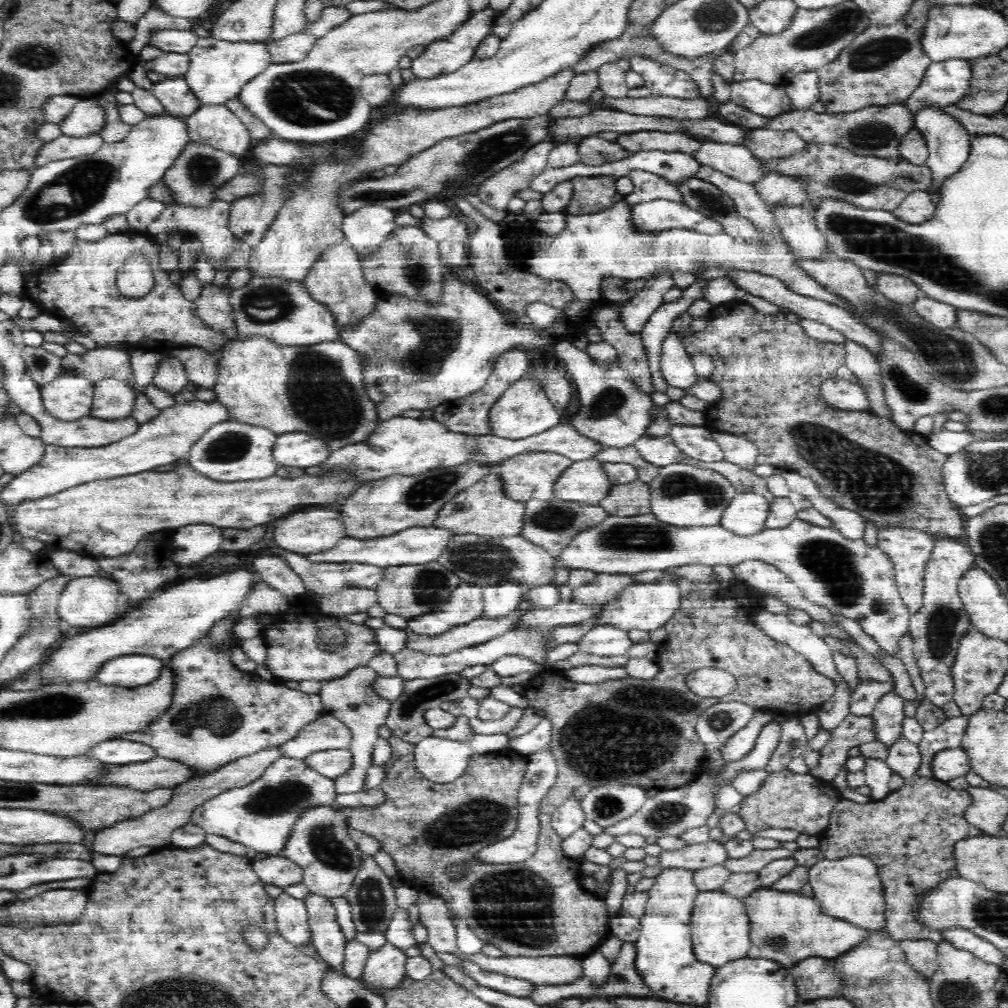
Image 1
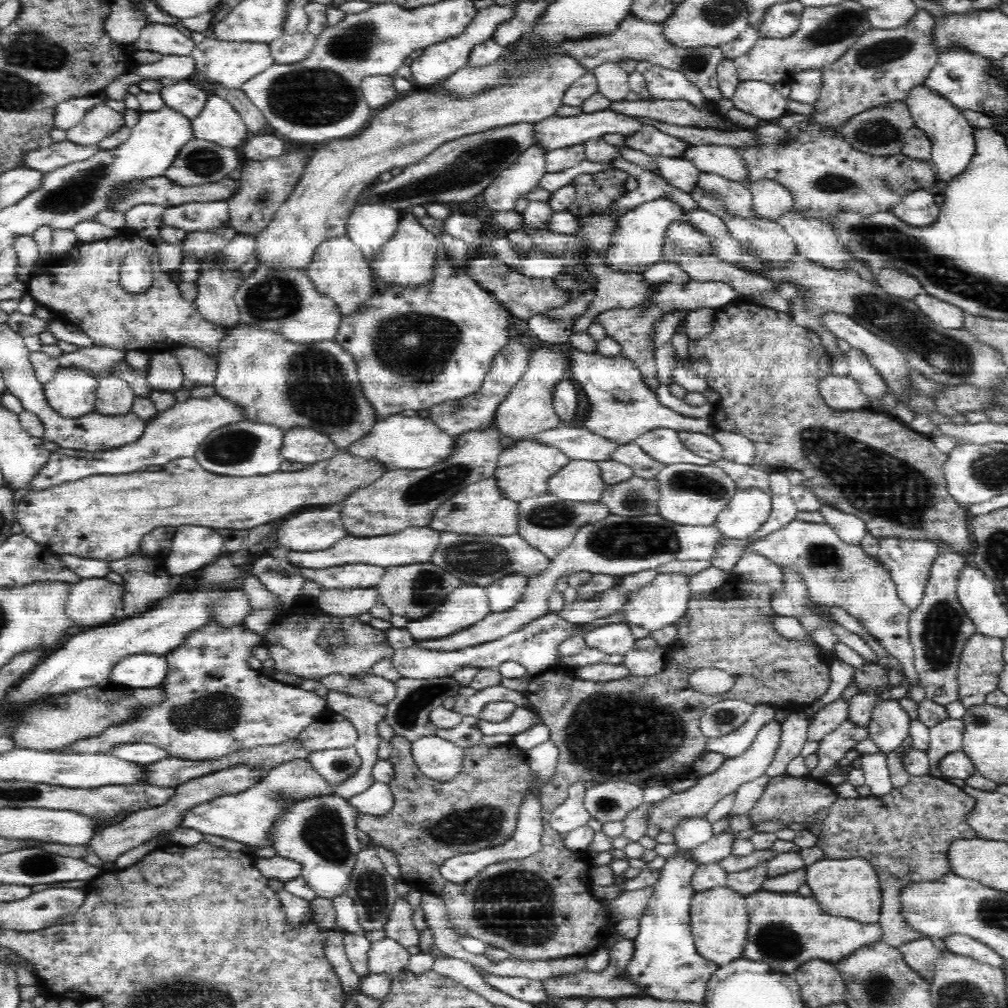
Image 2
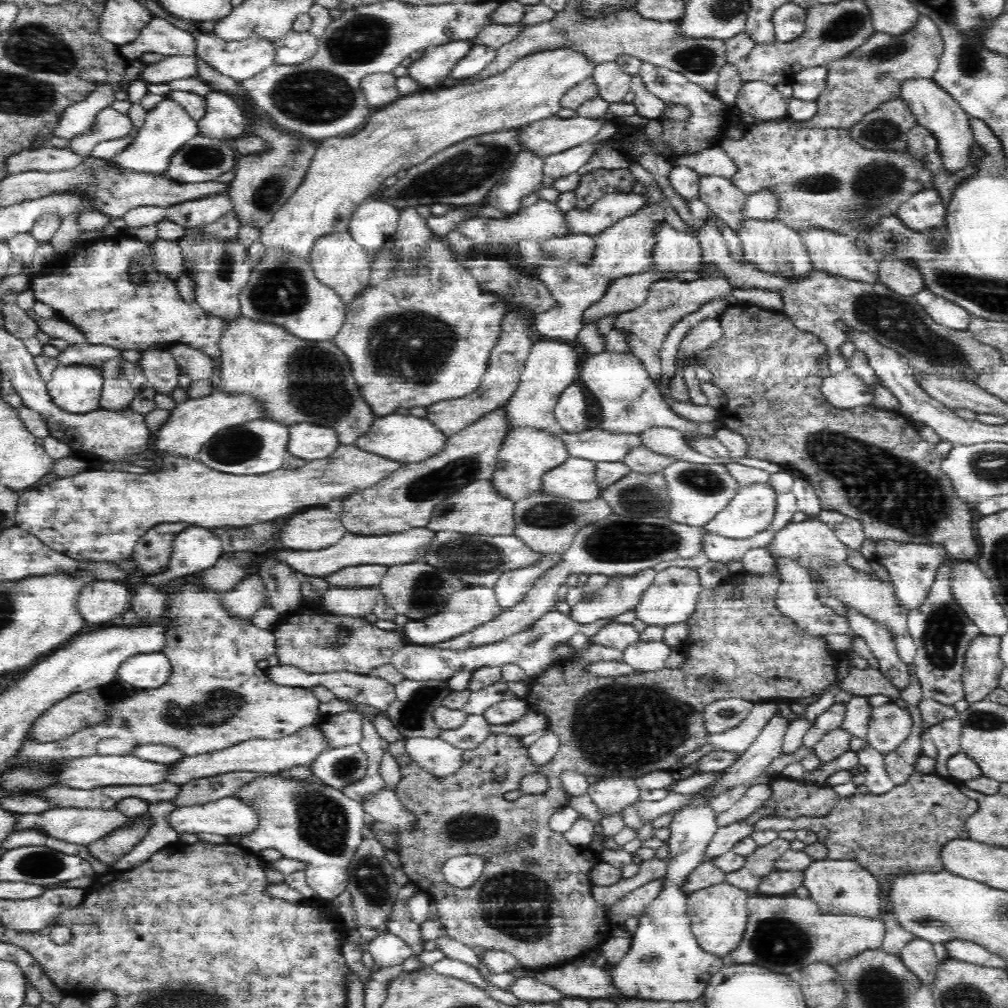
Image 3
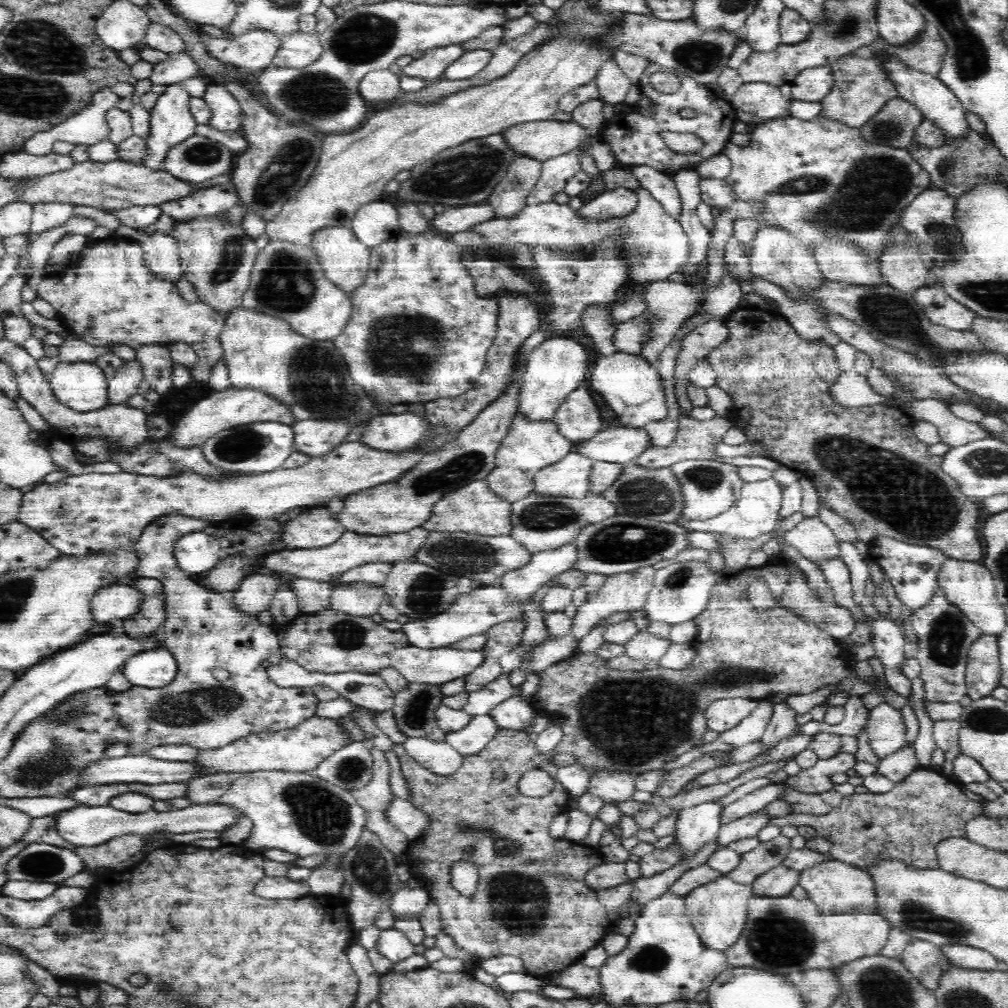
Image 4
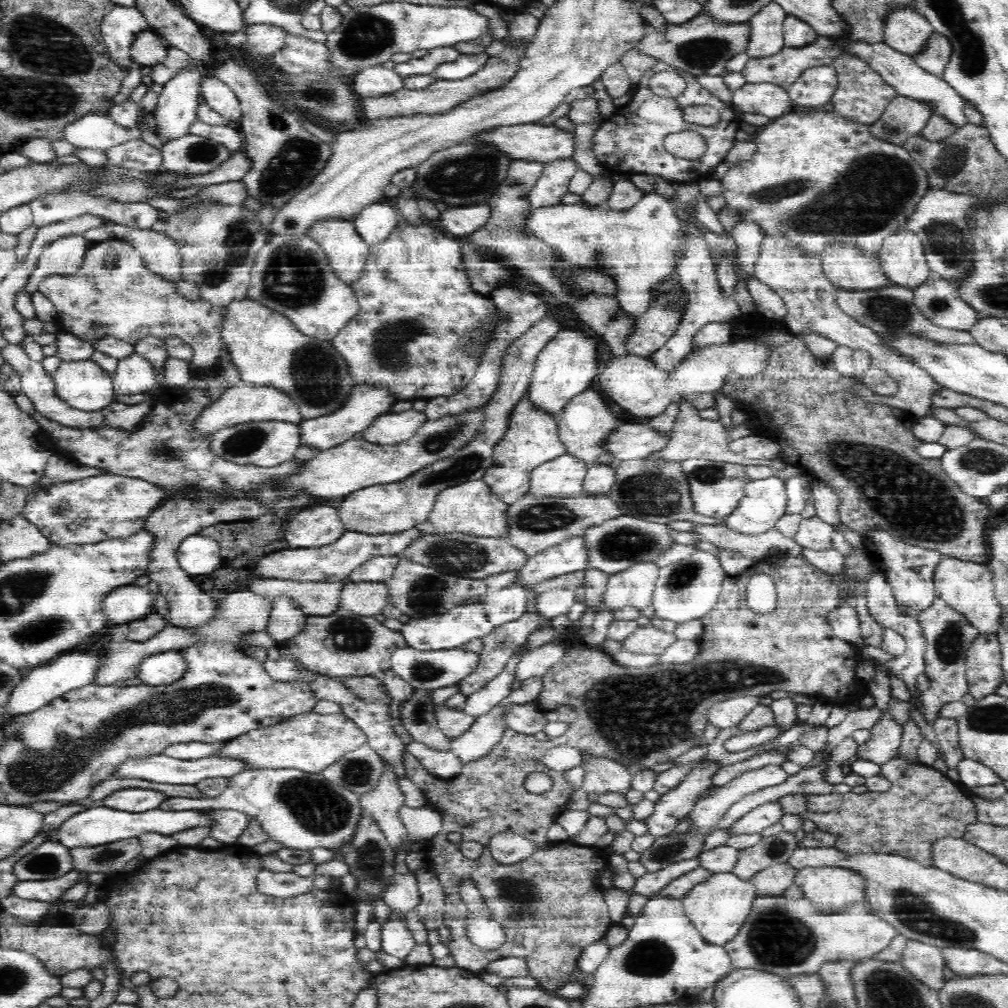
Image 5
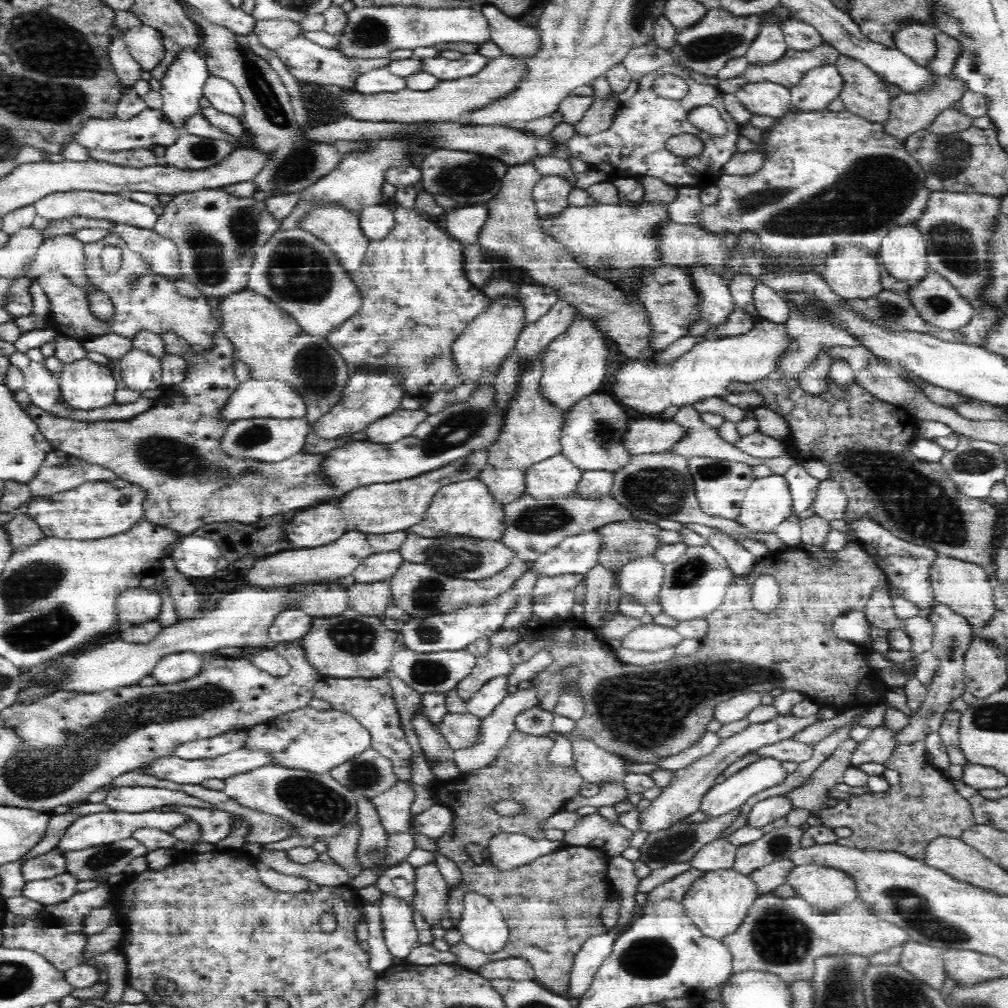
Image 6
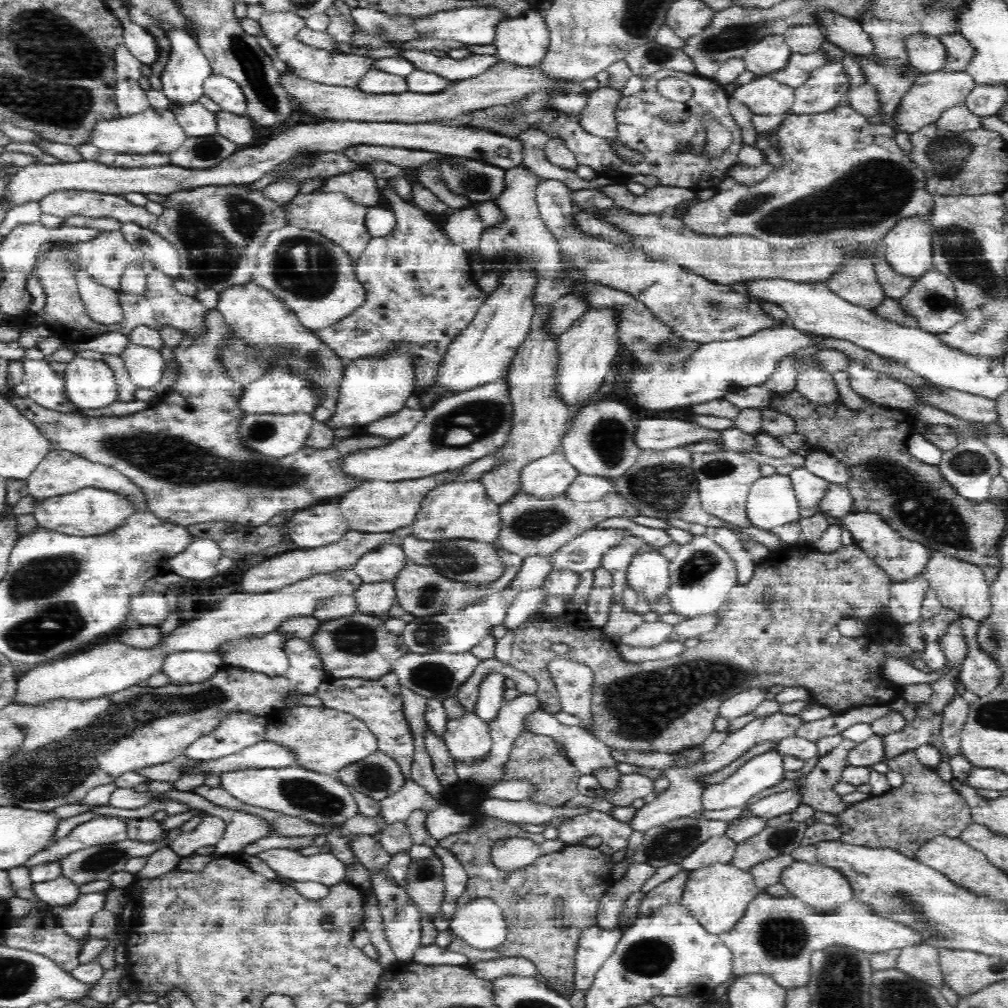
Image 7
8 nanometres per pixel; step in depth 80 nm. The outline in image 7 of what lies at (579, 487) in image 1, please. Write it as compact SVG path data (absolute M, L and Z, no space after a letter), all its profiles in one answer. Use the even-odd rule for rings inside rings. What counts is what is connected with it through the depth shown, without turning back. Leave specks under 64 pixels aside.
M562 446L520 468L520 492L548 498L564 495L578 471L566 460Z

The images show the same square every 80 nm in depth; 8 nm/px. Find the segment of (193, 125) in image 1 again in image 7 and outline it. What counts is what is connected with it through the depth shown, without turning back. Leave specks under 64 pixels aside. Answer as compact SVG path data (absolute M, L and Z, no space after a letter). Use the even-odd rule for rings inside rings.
M212 72L203 84L203 95L209 97L229 113L246 115L248 98L244 90L232 77Z

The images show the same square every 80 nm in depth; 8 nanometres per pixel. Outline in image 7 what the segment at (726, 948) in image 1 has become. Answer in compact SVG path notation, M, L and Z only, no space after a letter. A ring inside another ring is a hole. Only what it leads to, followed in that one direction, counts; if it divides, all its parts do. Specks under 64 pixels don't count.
M724 862L708 864L685 872L684 890L680 903L689 910L708 932L720 934L732 929L744 916L749 904L762 890L756 886L751 872Z

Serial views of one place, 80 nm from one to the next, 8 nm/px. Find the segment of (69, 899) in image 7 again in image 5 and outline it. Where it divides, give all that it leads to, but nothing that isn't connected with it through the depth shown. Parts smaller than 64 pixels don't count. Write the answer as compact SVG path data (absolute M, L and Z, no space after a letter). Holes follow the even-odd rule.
M72 869L52 880L22 881L14 887L14 895L41 903L55 903L62 900L81 877Z

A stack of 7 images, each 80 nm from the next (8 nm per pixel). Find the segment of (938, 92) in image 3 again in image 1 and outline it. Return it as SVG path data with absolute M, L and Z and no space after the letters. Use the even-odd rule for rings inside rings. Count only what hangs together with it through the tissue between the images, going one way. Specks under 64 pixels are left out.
M921 101L921 106L913 113L913 119L915 128L918 129L927 140L930 151L925 163L932 169L933 183L932 186L928 188L928 191L938 190L947 178L954 176L954 174L964 168L973 149L973 136L960 120L945 110L942 105L936 103Z

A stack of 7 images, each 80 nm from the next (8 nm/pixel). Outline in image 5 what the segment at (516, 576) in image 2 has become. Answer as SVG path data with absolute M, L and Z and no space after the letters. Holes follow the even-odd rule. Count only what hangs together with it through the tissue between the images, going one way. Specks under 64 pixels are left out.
M585 535L572 536L555 547L543 550L527 559L519 582L526 581L531 588L540 580L576 571L586 571L588 568L589 544Z

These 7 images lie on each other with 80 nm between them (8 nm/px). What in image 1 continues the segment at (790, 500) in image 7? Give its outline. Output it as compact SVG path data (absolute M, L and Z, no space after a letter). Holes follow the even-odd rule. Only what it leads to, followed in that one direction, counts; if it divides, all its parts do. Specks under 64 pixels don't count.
M737 492L720 516L720 526L736 536L752 536L764 530L771 502L758 492Z

